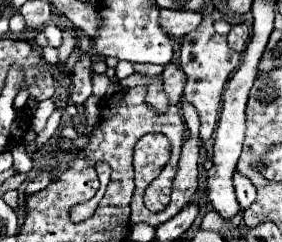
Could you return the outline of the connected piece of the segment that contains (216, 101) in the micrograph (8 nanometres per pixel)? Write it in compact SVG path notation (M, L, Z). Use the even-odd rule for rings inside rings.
M204 17L202 23L198 25L198 29L194 29L192 33L188 33L182 39L182 49L180 49L180 67L184 69L184 73L188 77L184 95L196 107L196 111L200 115L200 139L202 141L208 141L212 137L214 127L216 127L216 117L222 107L224 85L226 85L230 73L240 65L240 53L236 53L228 47L226 37L218 35L214 31L212 23L214 23L212 17Z

